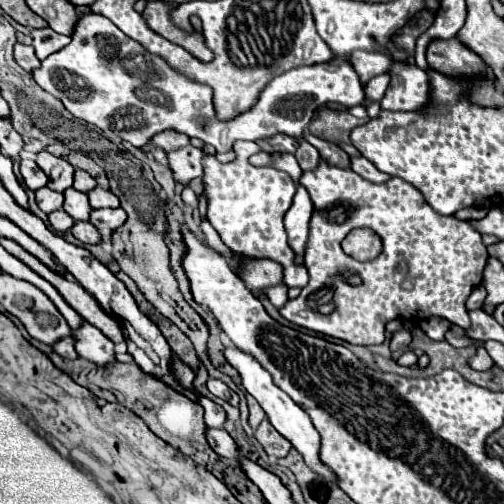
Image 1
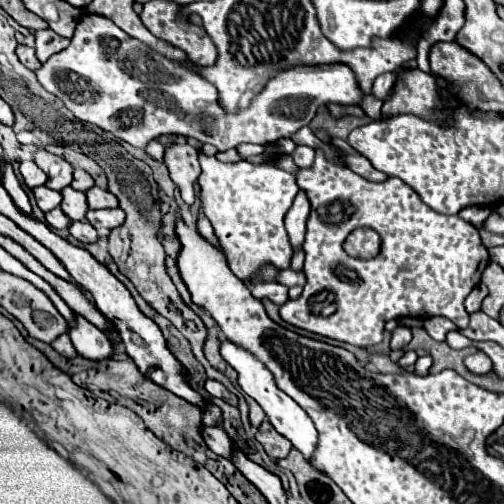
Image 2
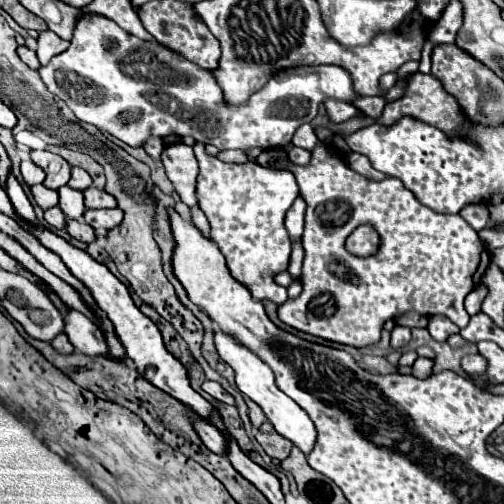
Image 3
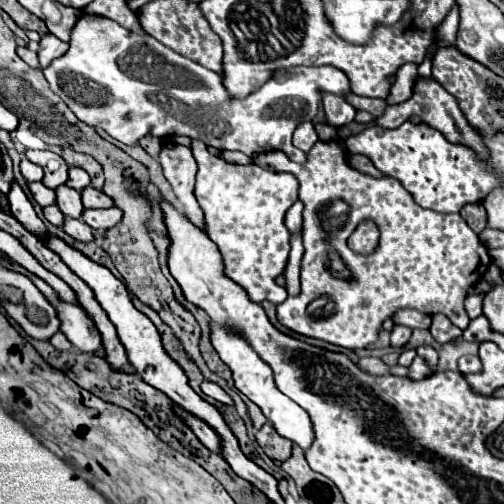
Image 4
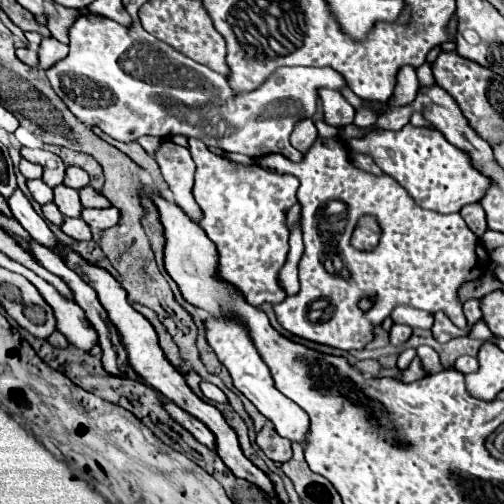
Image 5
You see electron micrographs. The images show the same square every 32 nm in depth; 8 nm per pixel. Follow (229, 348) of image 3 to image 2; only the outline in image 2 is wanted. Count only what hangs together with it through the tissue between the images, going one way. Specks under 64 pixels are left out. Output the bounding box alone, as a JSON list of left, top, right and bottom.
[218,336,318,460]

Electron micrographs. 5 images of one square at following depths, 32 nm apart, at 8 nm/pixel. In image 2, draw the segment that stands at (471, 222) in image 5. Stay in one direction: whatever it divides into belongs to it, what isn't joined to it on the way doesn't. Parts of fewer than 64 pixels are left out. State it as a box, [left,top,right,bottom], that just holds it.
[458,206,490,228]

